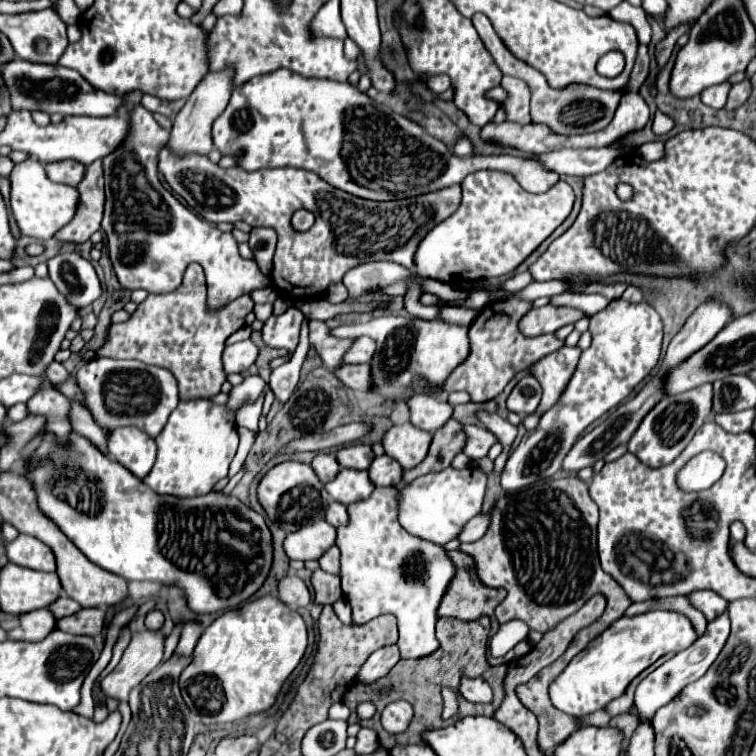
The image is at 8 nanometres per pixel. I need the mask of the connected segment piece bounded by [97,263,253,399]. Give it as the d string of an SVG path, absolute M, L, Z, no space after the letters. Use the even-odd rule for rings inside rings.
M191 263L183 275L183 283L169 293L151 293L143 303L139 303L137 311L131 315L129 321L117 323L109 327L109 335L105 345L97 351L99 357L111 357L111 359L139 359L149 365L165 367L169 369L177 383L179 383L179 397L181 399L199 399L199 397L213 397L221 391L221 385L225 383L225 371L223 371L223 349L225 339L241 329L245 325L245 317L253 311L253 301L249 295L241 295L229 305L221 309L207 309L207 295L205 295L205 275L201 265Z

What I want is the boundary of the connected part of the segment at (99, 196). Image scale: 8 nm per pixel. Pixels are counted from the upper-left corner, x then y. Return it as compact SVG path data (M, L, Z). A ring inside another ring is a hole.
M95 161L87 167L85 179L77 185L81 193L81 201L73 221L69 221L61 231L57 231L57 239L83 243L95 231L99 231L103 219L103 205L105 205L105 177L101 161Z

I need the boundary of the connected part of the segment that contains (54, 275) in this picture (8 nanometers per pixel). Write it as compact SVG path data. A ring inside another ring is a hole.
M59 253L47 261L49 277L71 305L83 309L101 297L103 287L91 261L79 253Z

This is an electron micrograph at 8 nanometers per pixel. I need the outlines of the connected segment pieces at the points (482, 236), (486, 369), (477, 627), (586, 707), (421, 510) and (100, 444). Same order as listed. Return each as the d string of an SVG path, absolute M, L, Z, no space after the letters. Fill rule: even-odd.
M477 171L463 183L463 201L445 221L435 225L417 245L415 273L445 281L473 283L477 279L501 277L515 271L571 213L573 189L559 181L547 193L525 193L521 185L503 171Z
M493 301L481 313L475 317L473 325L469 327L469 339L471 339L471 355L465 363L461 363L447 379L445 385L441 385L441 391L453 393L453 391L467 391L473 403L485 403L495 399L505 385L523 369L527 369L537 359L553 353L555 349L563 347L563 341L557 339L553 333L537 335L537 337L525 337L519 331L519 319L531 309L531 301Z
M439 617L437 621L437 639L439 639L439 649L427 657L421 659L403 659L399 661L391 673L377 681L377 685L373 683L371 687L363 687L363 685L351 685L343 697L343 703L351 709L351 717L349 723L359 723L361 727L371 727L379 733L379 739L383 743L383 747L393 747L395 743L423 743L421 733L425 729L439 729L439 727L447 727L451 721L457 721L459 717L467 717L467 715L485 715L491 717L495 713L495 709L501 705L503 701L503 679L505 679L505 665L499 667L491 667L485 661L485 650L488 648L489 632L491 628L491 620L489 617L479 617L475 621L459 621L459 619L451 619L451 617ZM461 677L483 677L487 679L487 683L493 689L493 701L489 705L479 705L479 703L467 703L465 699L461 699L461 711L459 715L451 717L449 721L441 719L441 711L443 711L443 697L441 697L441 689L443 687L459 687ZM383 687L391 687L391 691L387 695L379 695L379 689ZM397 699L405 699L413 705L415 709L415 717L411 721L411 725L407 727L407 731L391 735L381 727L381 701L397 701ZM361 701L373 701L377 705L377 715L369 721L361 721L355 715L355 707Z
M649 611L635 617L619 617L601 635L597 635L579 655L575 655L565 671L549 685L549 697L559 711L583 717L605 707L615 697L623 695L627 685L659 657L679 653L697 639L689 619L673 611Z
M475 465L465 469L443 469L441 473L429 473L423 477L413 479L409 485L403 485L399 489L399 501L397 501L397 519L407 533L413 533L415 537L421 537L425 541L433 541L437 545L443 545L451 539L455 539L461 531L461 527L475 515L479 515L485 495L485 483L487 475L481 473Z
M71 403L71 417L73 417L73 427L75 427L75 431L81 435L81 437L85 437L93 447L97 447L103 455L109 455L109 451L107 451L107 437L105 437L105 433L101 431L101 427L97 427L95 425L95 421L93 421L93 417L87 413L87 409L83 409L81 405L77 405L77 403Z

